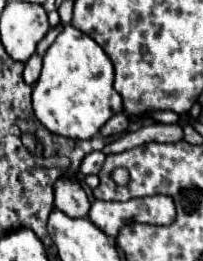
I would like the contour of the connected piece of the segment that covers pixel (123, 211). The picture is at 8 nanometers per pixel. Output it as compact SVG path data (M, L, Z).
M154 195L130 201L94 201L88 213L90 221L98 225L106 235L116 237L118 231L130 223L150 223L150 225L170 225L176 217L176 209L170 197Z

